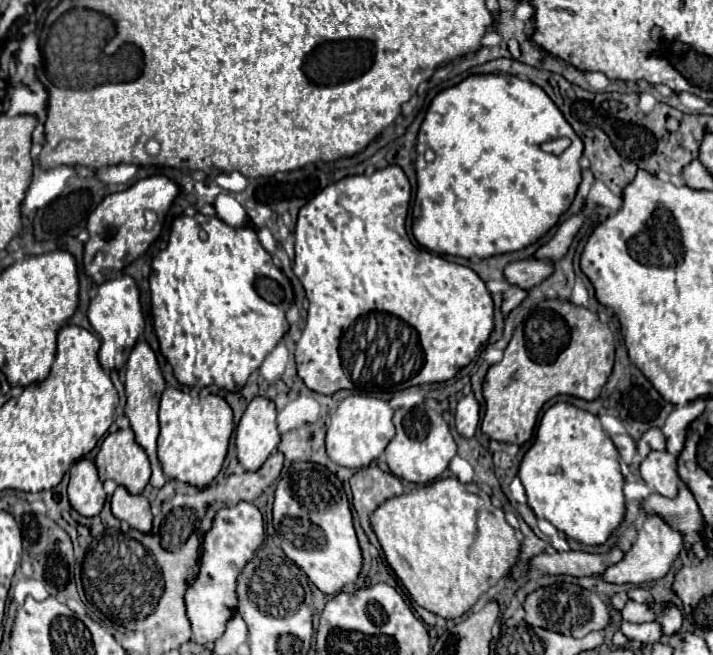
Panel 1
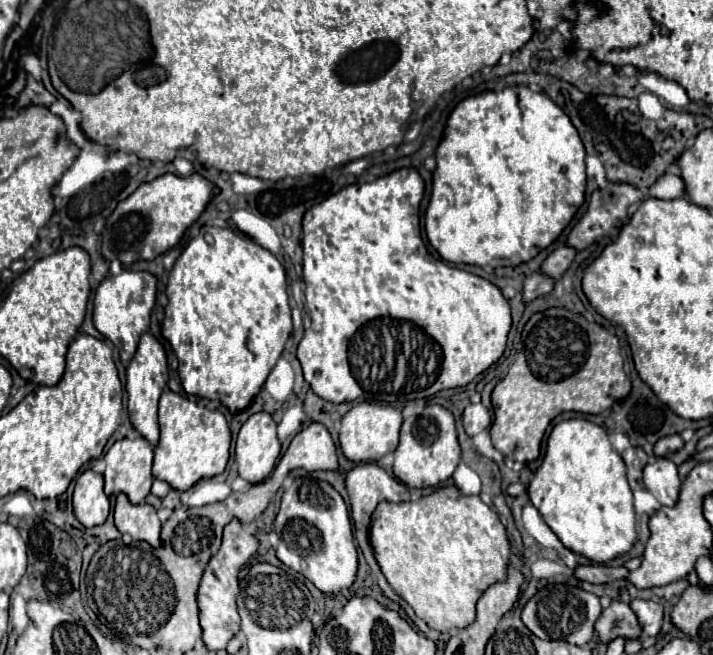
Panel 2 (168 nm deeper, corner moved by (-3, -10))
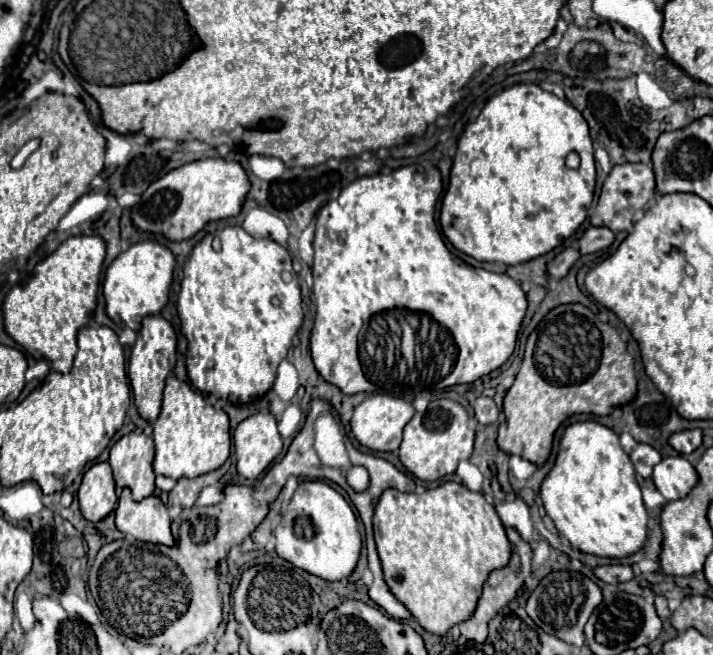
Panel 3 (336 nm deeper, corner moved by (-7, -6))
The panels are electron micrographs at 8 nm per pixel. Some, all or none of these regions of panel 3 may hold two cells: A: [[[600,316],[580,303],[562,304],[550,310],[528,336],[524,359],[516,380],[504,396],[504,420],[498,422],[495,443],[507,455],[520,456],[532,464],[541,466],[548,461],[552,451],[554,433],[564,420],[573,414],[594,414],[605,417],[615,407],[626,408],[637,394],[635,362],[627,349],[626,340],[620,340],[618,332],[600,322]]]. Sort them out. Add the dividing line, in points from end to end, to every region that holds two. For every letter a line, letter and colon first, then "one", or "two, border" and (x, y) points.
A: one

